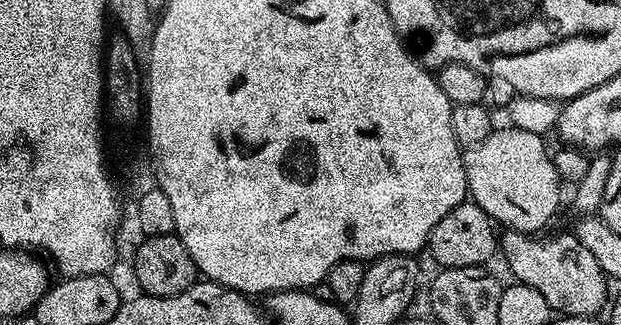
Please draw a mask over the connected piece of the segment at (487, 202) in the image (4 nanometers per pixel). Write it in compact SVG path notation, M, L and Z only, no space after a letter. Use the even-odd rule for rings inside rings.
M510 125L491 132L481 145L463 151L463 164L470 198L496 224L509 231L539 233L559 211L561 180L552 152L547 152L544 136L525 133Z

